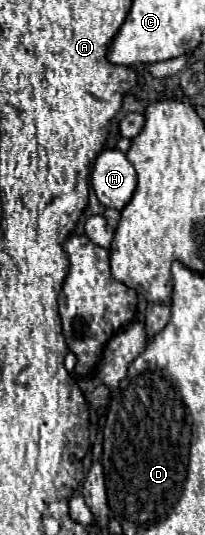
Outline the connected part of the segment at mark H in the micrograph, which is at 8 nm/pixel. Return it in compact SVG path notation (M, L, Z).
M103 150L91 172L91 186L103 206L123 210L135 192L137 174L123 152Z

